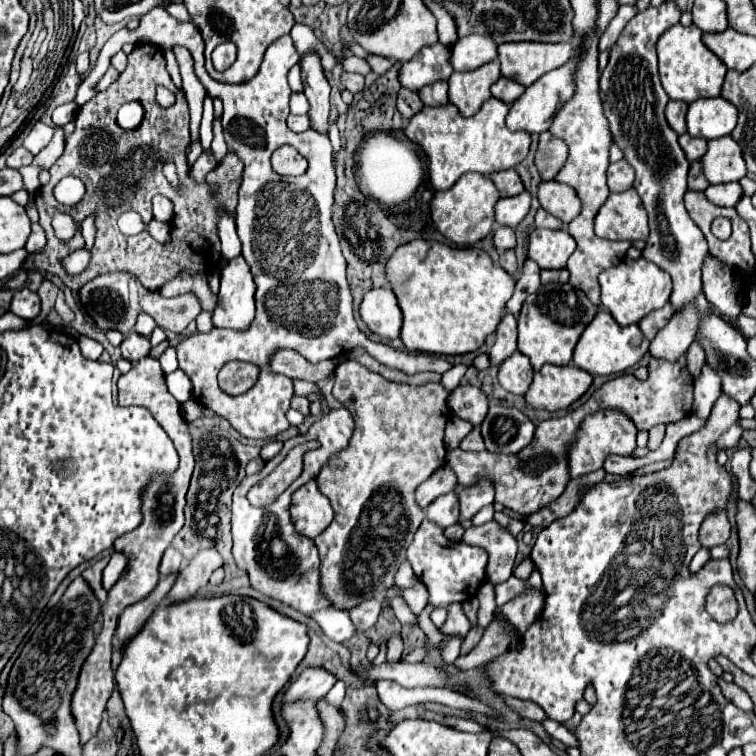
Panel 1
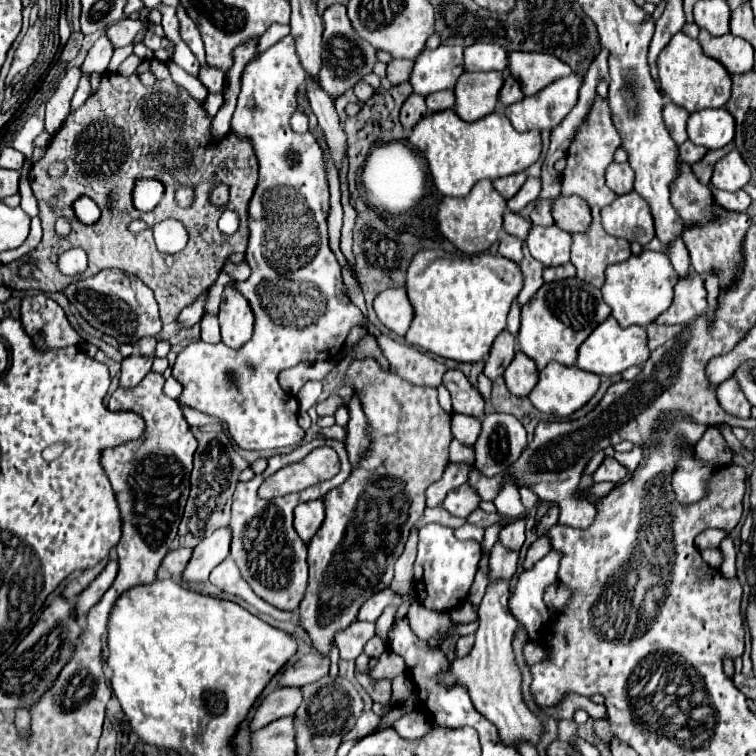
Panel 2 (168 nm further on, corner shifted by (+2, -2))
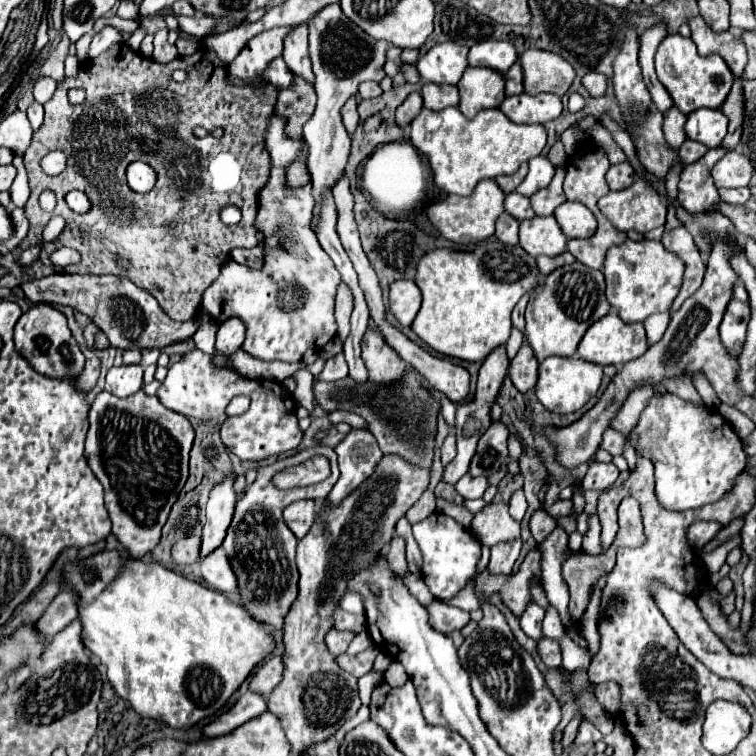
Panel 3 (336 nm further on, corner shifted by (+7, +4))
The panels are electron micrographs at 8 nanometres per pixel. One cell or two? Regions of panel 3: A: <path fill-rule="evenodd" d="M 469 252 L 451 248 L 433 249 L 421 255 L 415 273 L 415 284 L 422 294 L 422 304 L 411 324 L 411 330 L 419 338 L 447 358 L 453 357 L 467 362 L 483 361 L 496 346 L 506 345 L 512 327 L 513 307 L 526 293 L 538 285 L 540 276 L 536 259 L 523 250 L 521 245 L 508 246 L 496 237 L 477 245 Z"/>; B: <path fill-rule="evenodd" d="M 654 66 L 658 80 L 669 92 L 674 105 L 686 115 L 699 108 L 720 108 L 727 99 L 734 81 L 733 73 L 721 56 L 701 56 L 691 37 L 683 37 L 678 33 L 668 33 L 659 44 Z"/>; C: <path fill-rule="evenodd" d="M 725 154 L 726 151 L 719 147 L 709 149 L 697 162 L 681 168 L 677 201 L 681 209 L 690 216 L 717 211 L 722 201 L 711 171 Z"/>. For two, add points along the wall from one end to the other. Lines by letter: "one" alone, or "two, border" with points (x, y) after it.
A: one
B: one
C: one

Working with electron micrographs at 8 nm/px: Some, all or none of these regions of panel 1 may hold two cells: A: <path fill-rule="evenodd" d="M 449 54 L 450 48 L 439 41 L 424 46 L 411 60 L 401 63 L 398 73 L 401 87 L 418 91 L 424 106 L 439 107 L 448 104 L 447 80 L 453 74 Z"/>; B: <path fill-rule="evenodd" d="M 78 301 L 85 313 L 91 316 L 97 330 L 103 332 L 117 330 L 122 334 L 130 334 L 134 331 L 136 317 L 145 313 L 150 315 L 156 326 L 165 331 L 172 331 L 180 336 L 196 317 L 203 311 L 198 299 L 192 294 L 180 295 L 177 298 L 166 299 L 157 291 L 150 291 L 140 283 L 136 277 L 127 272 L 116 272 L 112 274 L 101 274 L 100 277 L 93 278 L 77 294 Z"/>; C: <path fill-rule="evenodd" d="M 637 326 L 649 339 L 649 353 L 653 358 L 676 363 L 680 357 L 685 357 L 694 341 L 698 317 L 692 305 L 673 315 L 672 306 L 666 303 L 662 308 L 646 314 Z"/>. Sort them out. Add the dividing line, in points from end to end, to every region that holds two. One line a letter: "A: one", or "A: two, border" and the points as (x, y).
A: two, border (446, 81), (444, 79), (433, 81), (424, 85), (418, 91)
B: one
C: two, border (673, 315), (661, 328), (651, 341)

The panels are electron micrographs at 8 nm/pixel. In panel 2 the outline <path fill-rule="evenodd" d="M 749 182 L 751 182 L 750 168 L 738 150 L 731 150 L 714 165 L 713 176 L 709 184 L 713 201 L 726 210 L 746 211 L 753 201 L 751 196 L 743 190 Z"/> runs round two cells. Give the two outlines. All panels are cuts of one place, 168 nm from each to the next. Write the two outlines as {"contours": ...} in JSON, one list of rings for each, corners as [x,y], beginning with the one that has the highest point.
{"contours":[[[[731,150],[714,165],[711,189],[734,192],[743,190],[751,182],[750,168],[744,162],[738,150]]],[[[713,189],[712,195],[713,201],[720,204],[722,208],[734,212],[746,211],[753,201],[751,196],[744,190],[727,192],[725,190]]]]}

